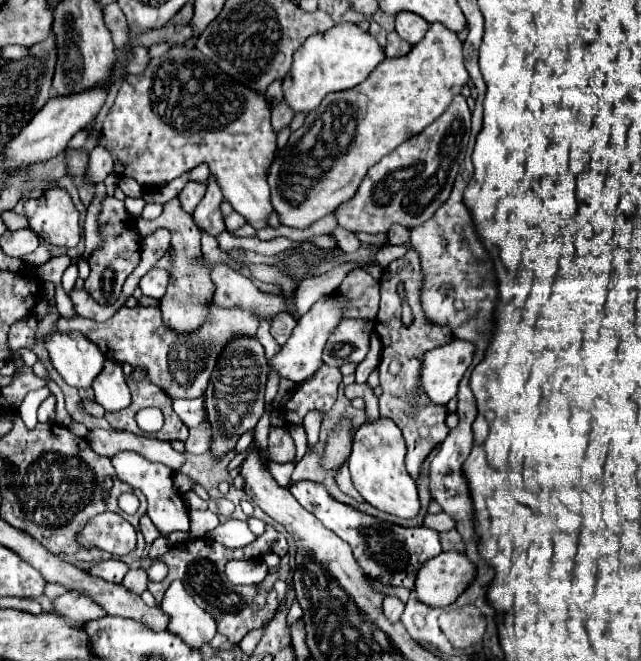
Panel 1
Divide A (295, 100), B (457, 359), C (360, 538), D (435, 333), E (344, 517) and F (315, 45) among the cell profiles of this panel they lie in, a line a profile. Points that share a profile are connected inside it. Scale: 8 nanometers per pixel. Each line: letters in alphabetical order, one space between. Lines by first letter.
A F
B
C E
D

